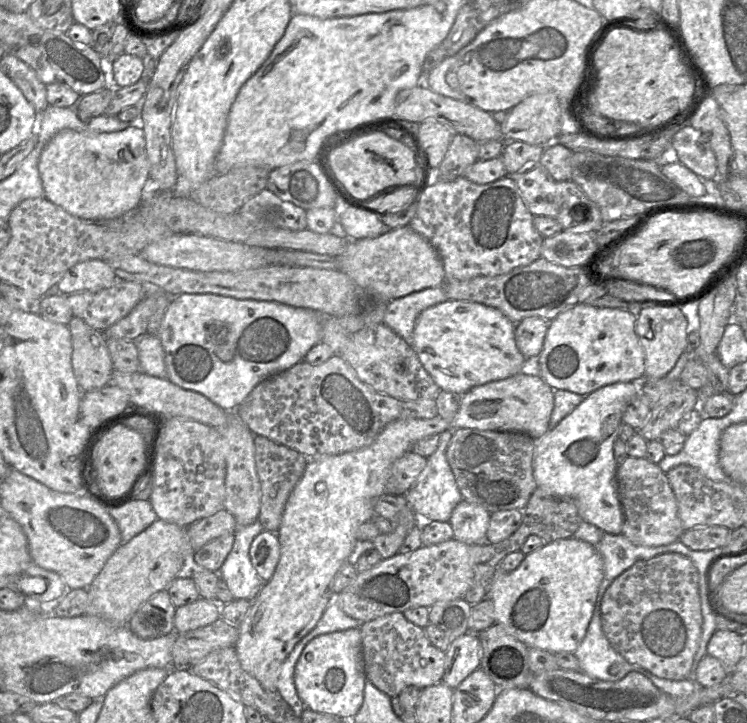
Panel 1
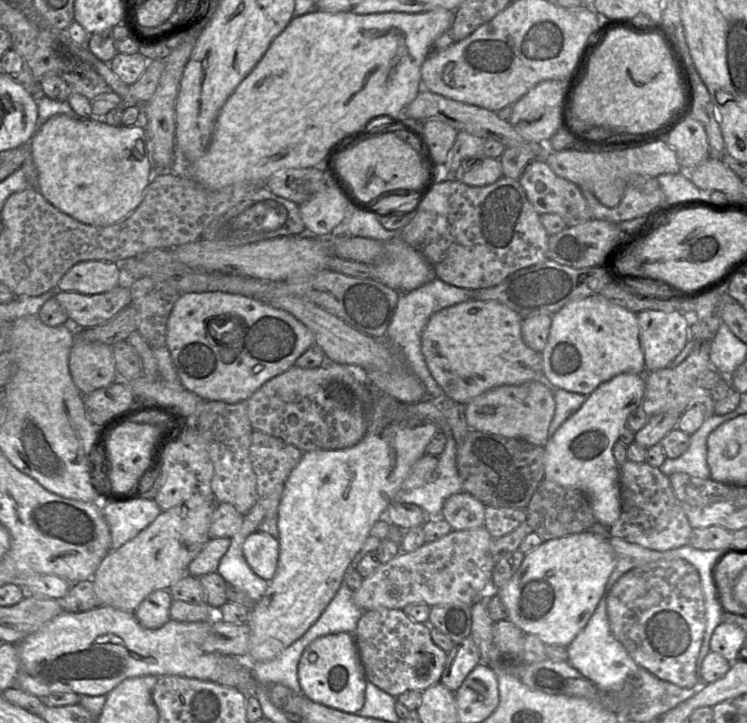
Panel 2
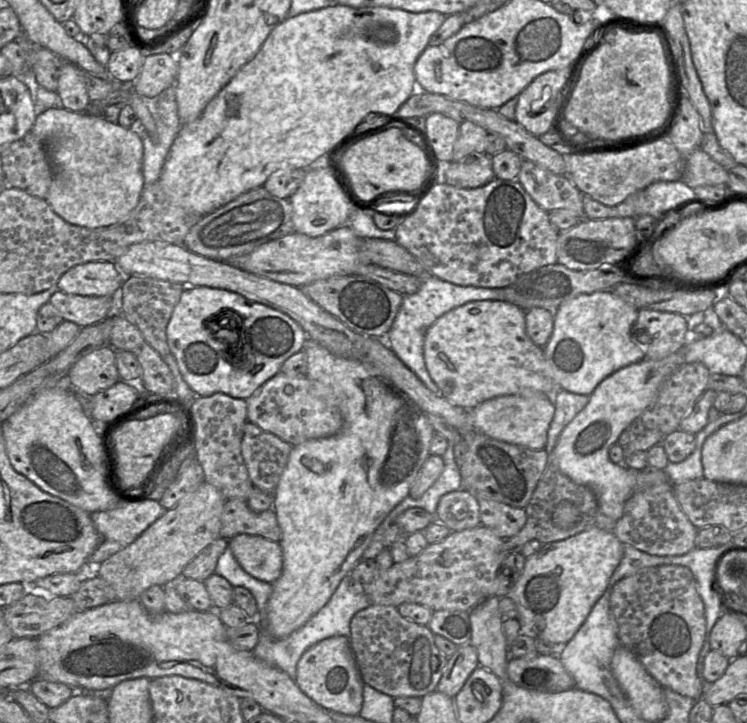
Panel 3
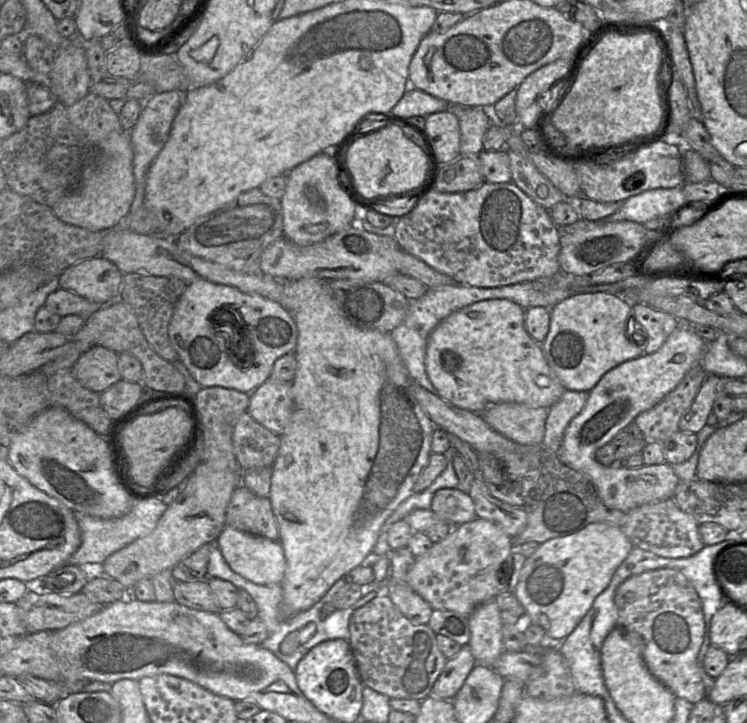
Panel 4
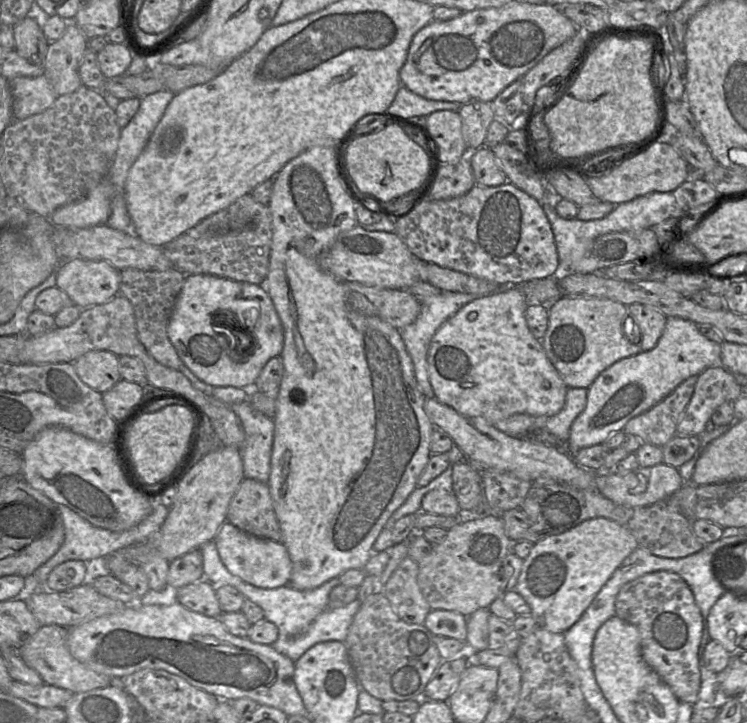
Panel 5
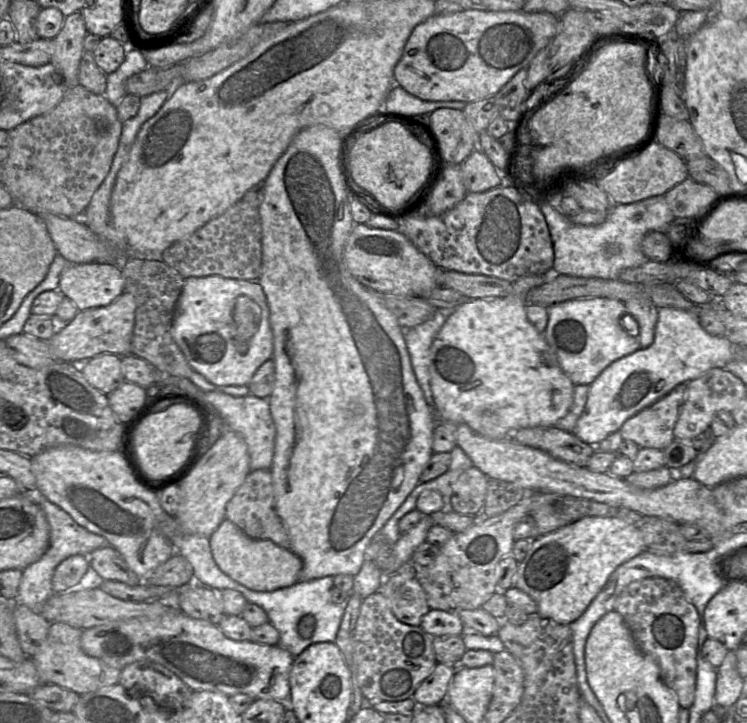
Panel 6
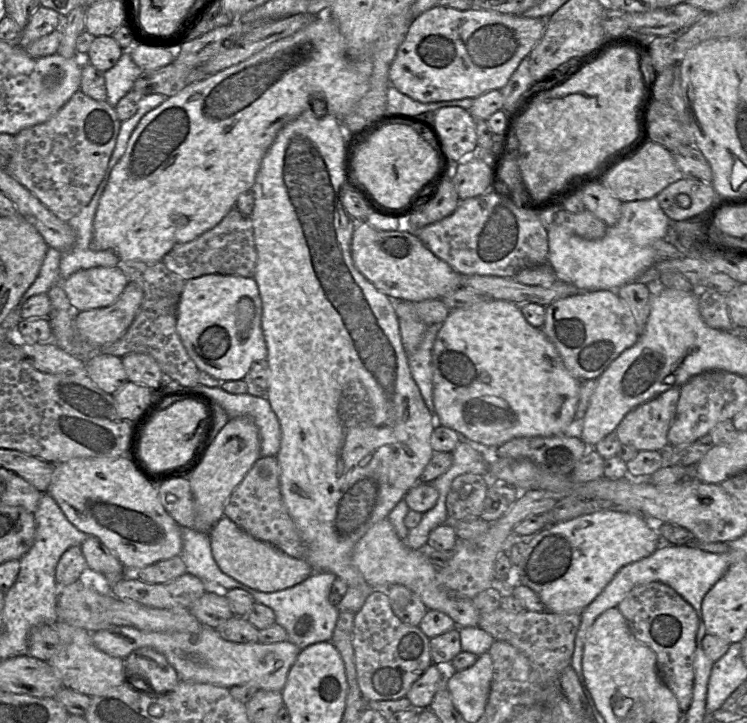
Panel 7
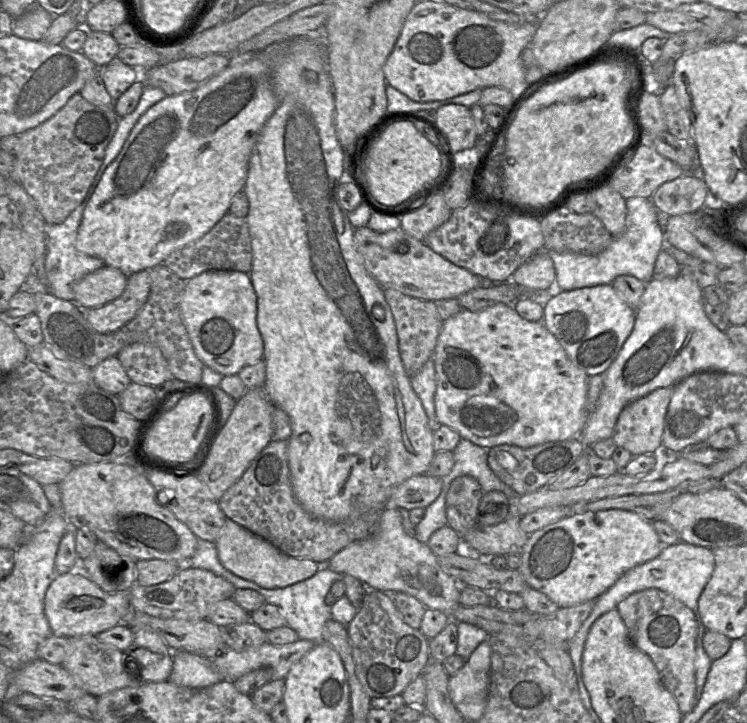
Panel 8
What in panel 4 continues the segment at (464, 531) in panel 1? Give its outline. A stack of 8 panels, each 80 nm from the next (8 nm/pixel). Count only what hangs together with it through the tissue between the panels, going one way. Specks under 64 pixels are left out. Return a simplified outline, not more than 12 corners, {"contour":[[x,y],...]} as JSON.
{"contour":[[437,490],[430,509],[452,527],[478,518],[469,493]]}

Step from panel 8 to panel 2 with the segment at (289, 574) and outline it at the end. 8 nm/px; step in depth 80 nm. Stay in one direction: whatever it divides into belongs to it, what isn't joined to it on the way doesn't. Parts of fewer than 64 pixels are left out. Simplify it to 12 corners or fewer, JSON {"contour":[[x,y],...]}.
{"contour":[[256,531],[242,551],[252,571],[270,581],[279,558],[278,539]]}

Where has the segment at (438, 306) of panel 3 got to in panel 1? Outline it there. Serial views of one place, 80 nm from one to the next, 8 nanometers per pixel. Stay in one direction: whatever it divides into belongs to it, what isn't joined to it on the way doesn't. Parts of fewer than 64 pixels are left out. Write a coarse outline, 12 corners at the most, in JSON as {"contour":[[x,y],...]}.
{"contour":[[443,286],[388,302],[384,324],[412,346],[419,314],[448,300]]}

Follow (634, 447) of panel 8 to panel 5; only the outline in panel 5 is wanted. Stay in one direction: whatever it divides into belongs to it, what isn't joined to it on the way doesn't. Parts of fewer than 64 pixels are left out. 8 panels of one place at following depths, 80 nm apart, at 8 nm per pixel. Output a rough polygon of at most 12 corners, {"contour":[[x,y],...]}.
{"contour":[[697,375],[631,418],[623,431],[663,447],[693,395]]}

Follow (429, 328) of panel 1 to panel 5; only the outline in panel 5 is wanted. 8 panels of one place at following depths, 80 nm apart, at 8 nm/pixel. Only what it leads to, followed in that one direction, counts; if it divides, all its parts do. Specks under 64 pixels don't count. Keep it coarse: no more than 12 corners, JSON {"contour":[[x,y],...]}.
{"contour":[[520,286],[436,330],[438,401],[490,424],[544,419],[568,386]]}

